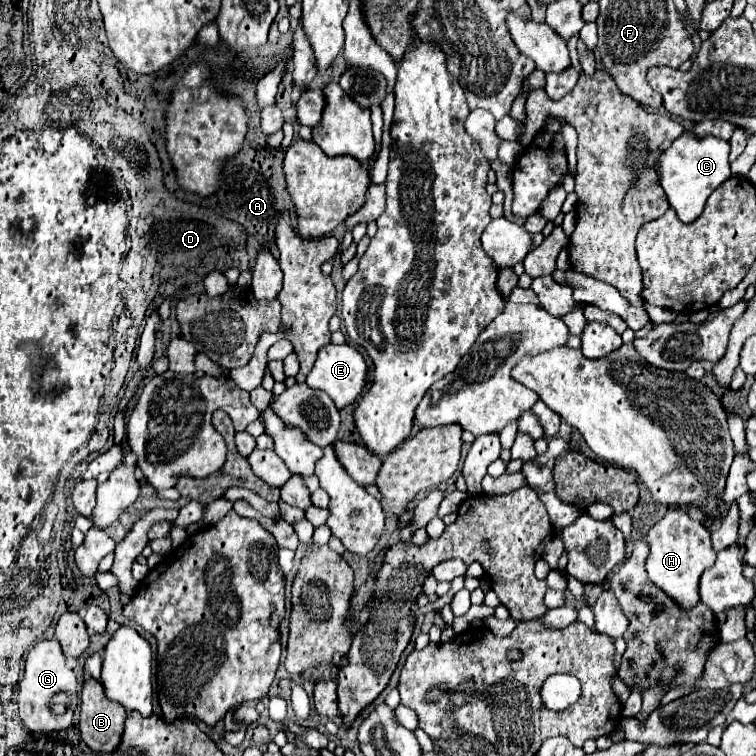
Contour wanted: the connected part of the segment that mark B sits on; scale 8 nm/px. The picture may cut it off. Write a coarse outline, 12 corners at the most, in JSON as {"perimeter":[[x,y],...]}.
{"perimeter":[[86,679],[80,695],[80,733],[98,753],[112,753],[126,711]]}

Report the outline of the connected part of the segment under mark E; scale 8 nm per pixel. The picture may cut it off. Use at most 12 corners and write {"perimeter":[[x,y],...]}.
{"perimeter":[[348,343],[320,349],[306,383],[344,409],[366,389],[368,365]]}

